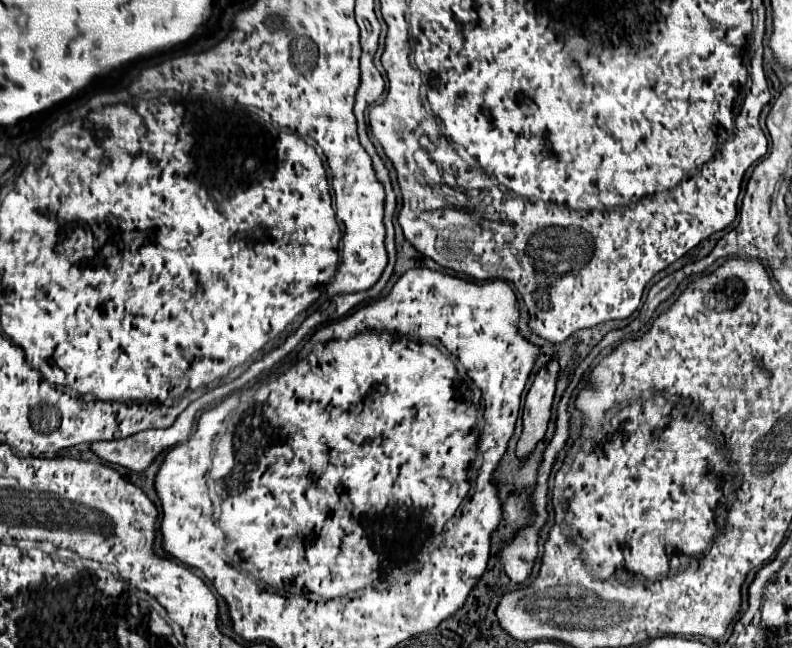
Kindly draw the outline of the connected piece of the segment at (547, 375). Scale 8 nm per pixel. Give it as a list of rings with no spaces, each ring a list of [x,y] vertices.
[[[552,357],[534,377],[534,383],[526,395],[524,403],[524,431],[518,441],[516,453],[520,457],[526,457],[534,445],[544,437],[546,425],[550,421],[550,409],[554,401],[554,391],[556,391],[556,377],[558,377],[560,365],[558,359]]]

